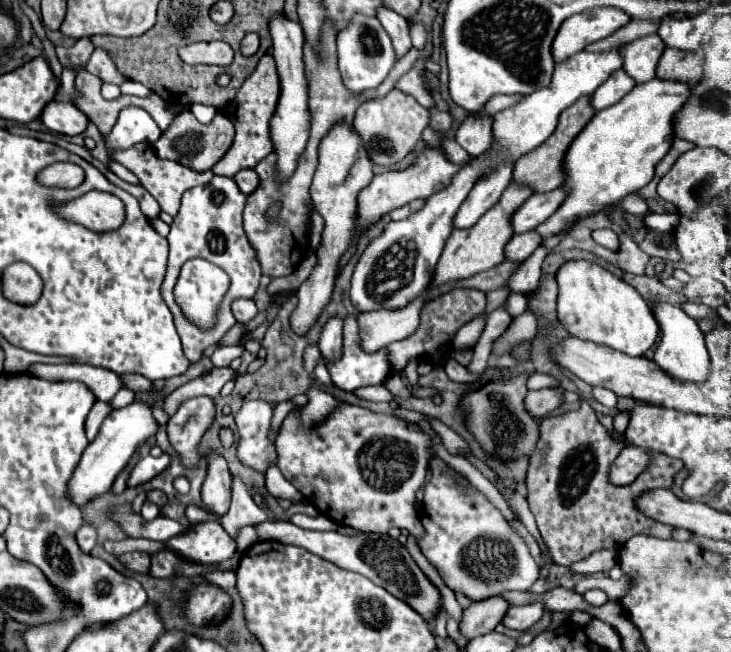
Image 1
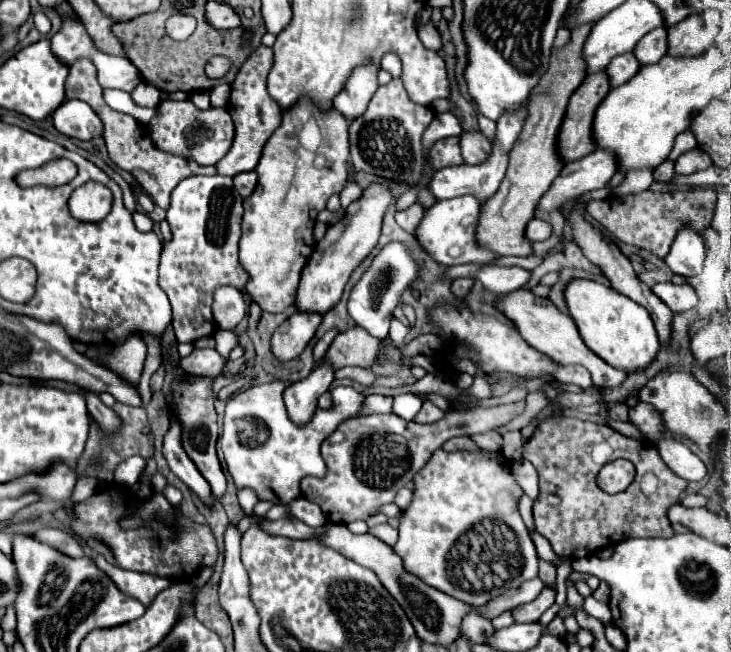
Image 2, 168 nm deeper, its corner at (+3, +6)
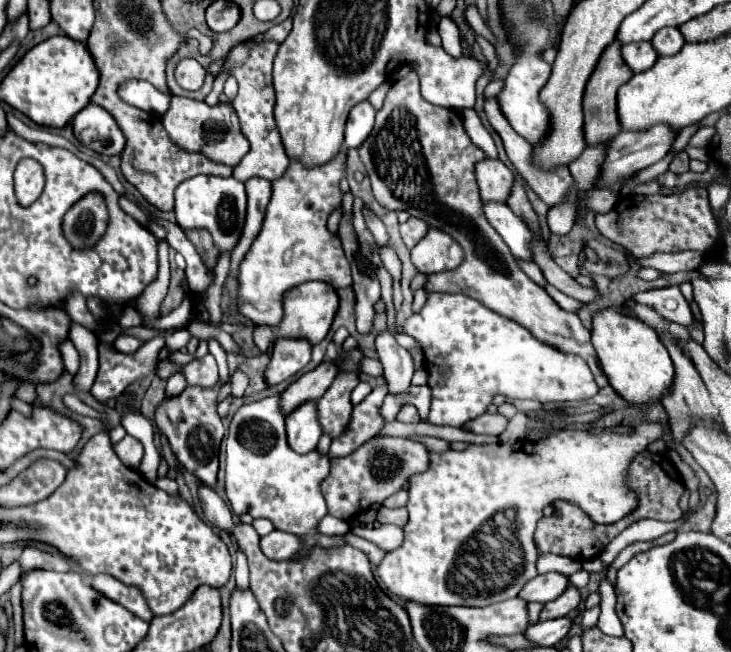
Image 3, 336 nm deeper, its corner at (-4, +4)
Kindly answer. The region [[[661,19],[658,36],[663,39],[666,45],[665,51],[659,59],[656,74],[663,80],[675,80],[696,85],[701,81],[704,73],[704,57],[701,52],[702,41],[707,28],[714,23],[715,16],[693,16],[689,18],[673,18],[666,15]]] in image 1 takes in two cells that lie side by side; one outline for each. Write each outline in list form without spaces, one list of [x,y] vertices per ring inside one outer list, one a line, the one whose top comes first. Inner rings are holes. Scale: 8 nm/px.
[[[666,15],[661,19],[658,36],[666,47],[685,51],[701,50],[702,41],[707,28],[714,23],[715,16],[693,16],[689,18],[673,18]]]
[[[665,47],[659,59],[656,74],[663,80],[675,80],[696,85],[704,73],[704,57],[701,50],[685,51]]]

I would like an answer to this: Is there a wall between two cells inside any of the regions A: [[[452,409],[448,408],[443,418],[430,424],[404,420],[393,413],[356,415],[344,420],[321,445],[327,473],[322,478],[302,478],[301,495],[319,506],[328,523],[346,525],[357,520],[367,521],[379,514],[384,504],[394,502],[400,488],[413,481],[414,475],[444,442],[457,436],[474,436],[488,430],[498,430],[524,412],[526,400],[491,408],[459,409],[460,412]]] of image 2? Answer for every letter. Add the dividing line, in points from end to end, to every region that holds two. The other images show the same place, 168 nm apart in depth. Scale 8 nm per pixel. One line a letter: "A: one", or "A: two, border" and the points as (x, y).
A: one

